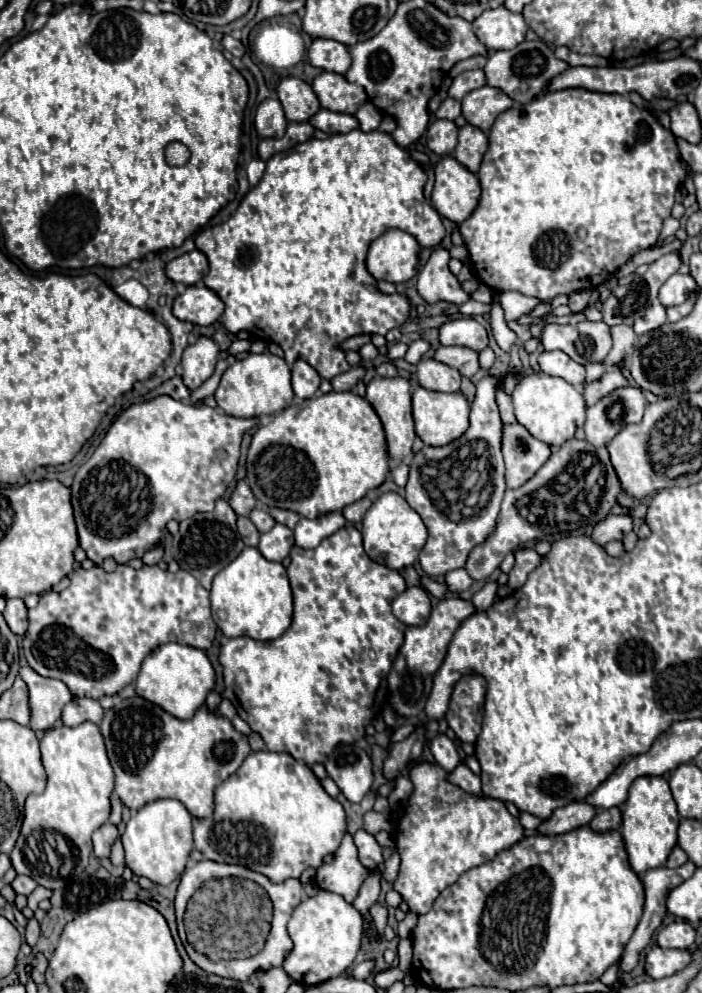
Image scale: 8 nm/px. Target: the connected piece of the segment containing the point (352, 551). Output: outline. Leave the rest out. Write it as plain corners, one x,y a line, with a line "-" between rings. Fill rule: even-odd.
354,525
326,537
316,549
292,547
288,579
294,597
294,617
286,633
274,641
234,637
220,647
224,667
224,697
232,699
238,715
256,731
268,751
290,753
306,765
322,763
340,743
354,743
366,735
366,725
386,703
386,677
404,639
404,625
392,615
390,603
406,589
404,577
374,563
364,547
362,533
-
370,653
376,653
376,659

